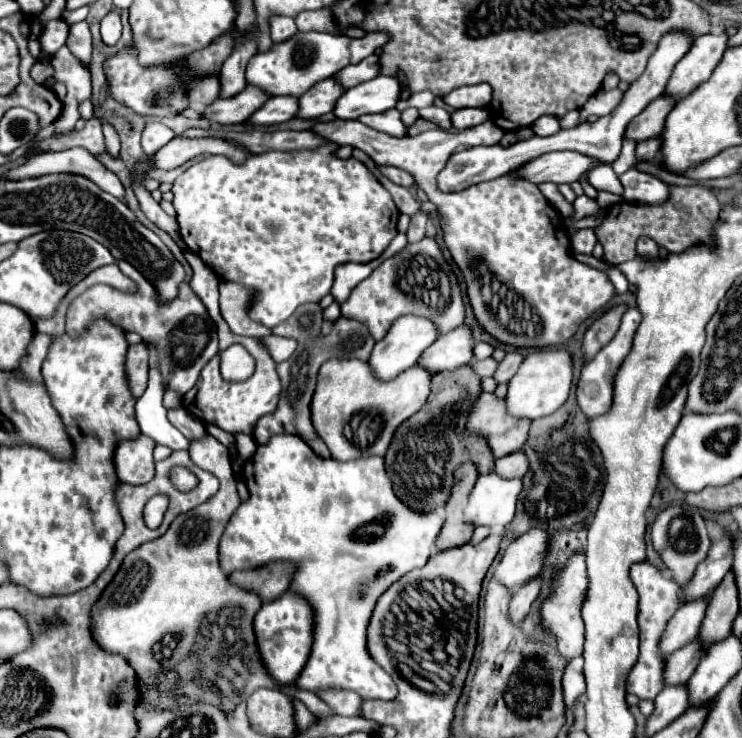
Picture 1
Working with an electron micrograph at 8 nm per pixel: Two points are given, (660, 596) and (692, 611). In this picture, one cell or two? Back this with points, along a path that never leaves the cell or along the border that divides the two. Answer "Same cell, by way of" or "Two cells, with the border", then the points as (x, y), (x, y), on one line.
Two cells, with the border (668, 657), (661, 652), (660, 641), (665, 633), (667, 624), (675, 615), (675, 612), (682, 606), (682, 603)

